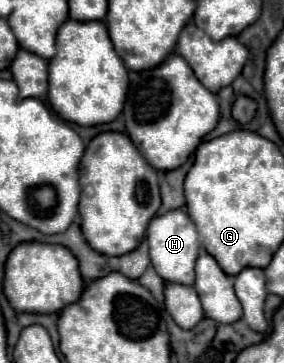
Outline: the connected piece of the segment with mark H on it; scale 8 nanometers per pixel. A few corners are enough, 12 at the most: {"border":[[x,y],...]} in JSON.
{"border":[[183,208],[155,216],[149,256],[165,284],[193,284],[199,234]]}

